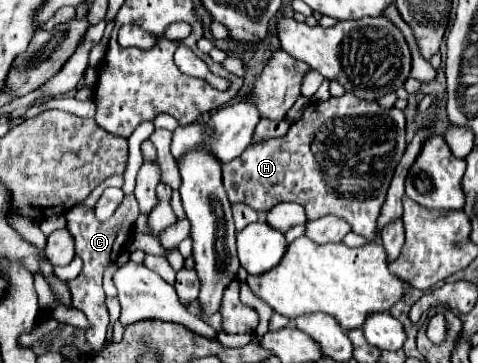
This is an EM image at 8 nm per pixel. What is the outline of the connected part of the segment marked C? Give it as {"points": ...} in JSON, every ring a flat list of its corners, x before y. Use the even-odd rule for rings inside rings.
{"points":[[127,194,123,204,113,212,113,216,109,220,97,220,93,210,85,208,85,206,75,206,65,214,67,220,67,230,75,240,75,254,83,260,83,270,81,274,67,282,71,296,73,296,73,306,77,310,81,310,87,320,91,322,91,336,97,340,105,340,105,330,109,324,109,314,107,314,107,306,105,306,105,292,101,288,101,280,103,280,103,270,123,252,123,248,129,242,129,236,133,232,133,224,139,216,139,204,135,200,133,194]]}

